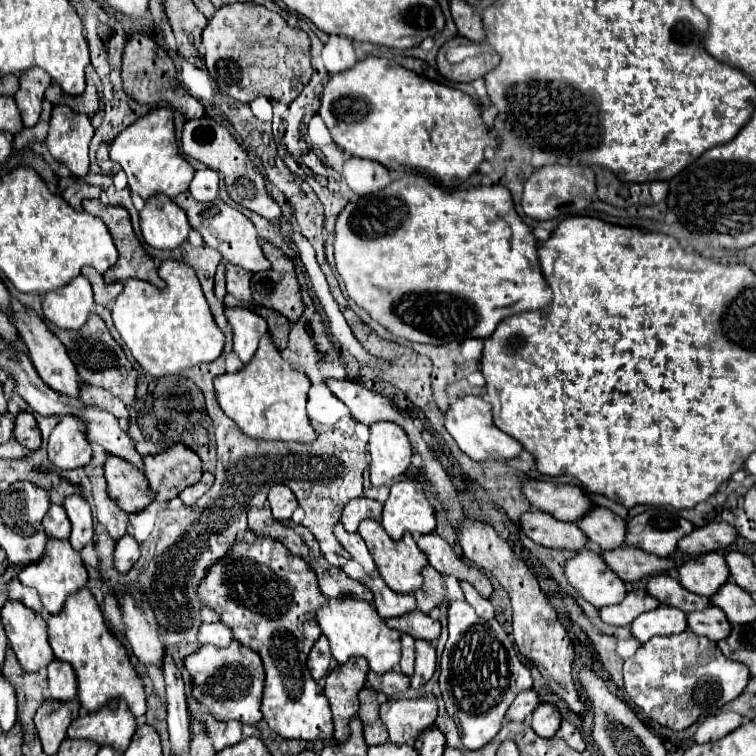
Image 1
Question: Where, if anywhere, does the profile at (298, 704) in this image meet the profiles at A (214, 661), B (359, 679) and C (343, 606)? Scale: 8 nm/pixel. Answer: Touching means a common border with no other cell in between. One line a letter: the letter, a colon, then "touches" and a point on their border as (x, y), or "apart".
A: touches (259, 658)
B: touches (331, 711)
C: touches (317, 619)

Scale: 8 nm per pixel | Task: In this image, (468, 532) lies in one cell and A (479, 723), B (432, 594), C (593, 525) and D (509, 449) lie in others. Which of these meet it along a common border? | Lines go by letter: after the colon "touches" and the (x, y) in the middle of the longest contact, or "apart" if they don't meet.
A: touches (517, 651)
B: apart
C: apart
D: apart

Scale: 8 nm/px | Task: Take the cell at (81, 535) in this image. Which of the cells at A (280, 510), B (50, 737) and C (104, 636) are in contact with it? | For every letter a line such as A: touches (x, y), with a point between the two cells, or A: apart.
A: apart
B: apart
C: apart

